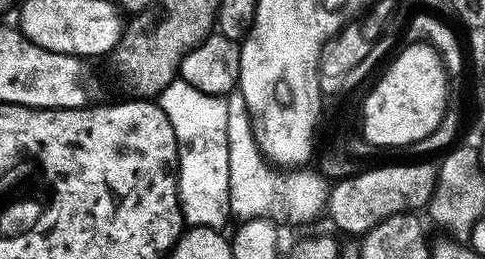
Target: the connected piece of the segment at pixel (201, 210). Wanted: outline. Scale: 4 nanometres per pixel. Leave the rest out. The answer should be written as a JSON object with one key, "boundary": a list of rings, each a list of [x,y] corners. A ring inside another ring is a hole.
{"boundary":[[[179,80],[158,96],[158,105],[170,120],[180,153],[180,210],[189,227],[224,228],[230,222],[230,148],[228,104],[221,95],[198,92]]]}

